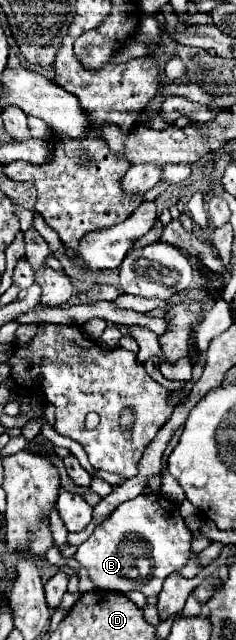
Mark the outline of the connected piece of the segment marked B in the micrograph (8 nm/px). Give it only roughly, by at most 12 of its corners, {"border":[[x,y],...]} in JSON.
{"border":[[140,494],[78,546],[100,590],[158,596],[190,558],[178,504]]}

